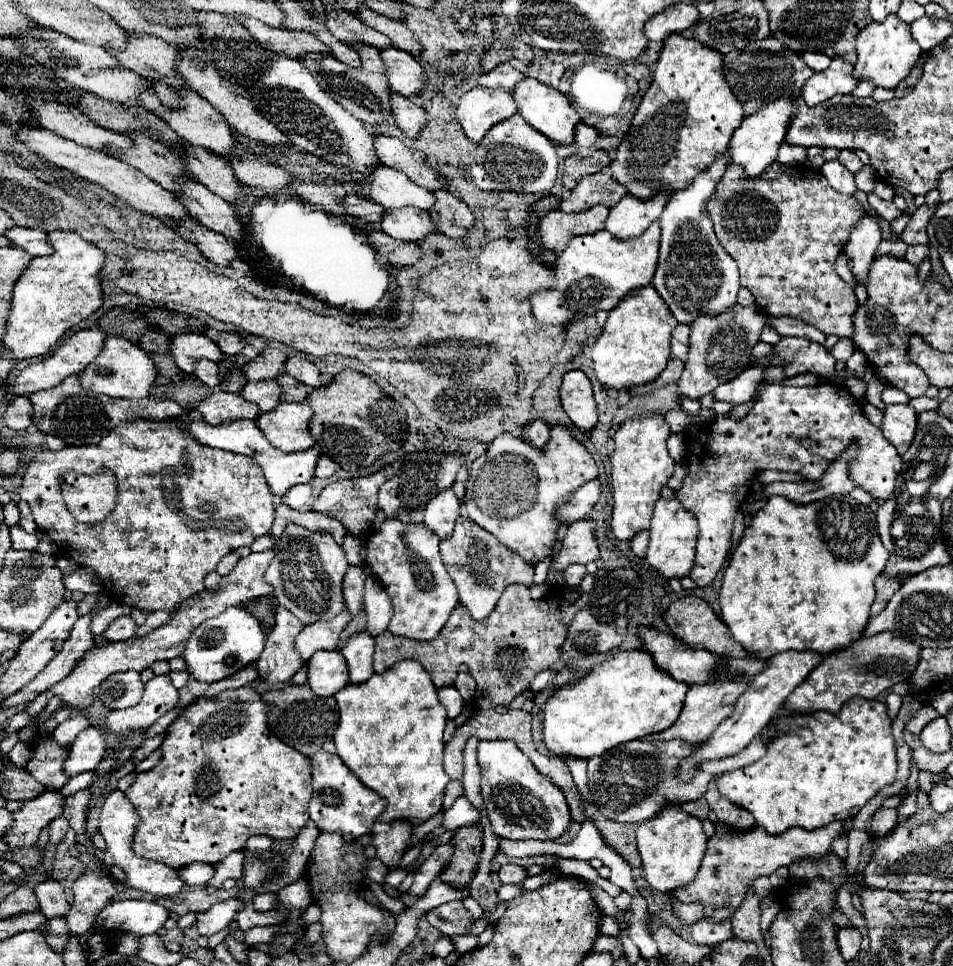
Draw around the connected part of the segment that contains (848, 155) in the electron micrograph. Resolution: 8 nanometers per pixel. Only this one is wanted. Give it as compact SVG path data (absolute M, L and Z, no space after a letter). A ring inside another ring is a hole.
M843 149L843 151L839 153L839 161L841 161L853 175L859 173L861 167L863 167L863 163L859 161L859 157L857 157L853 151L849 151L849 149Z

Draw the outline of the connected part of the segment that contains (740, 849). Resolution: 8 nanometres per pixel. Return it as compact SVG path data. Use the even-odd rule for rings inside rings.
M843 821L829 823L827 827L819 831L803 831L799 827L793 827L791 831L779 833L779 835L767 835L761 831L761 827L753 827L751 831L727 831L723 823L715 823L717 831L707 843L707 851L701 863L701 869L693 883L675 889L671 895L683 903L701 903L705 907L705 919L711 919L715 923L727 921L733 917L733 911L739 909L739 905L745 899L745 889L751 881L763 875L771 875L779 867L789 867L791 863L799 861L819 861L825 855L831 853L833 839L847 833Z

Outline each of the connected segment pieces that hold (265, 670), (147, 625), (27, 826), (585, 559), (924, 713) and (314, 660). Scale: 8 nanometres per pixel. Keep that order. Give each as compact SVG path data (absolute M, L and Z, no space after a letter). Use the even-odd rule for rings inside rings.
M277 607L275 627L267 635L267 645L255 663L261 681L269 685L291 681L291 677L303 665L303 661L293 649L295 637L301 629L303 623L291 611L287 611L285 607Z
M153 611L153 613L147 613L147 619L143 625L139 625L139 629L135 631L132 638L142 638L143 635L147 635L151 629L157 629L161 627L163 623L169 621L169 613L167 611Z
M45 791L33 801L23 803L23 807L13 813L13 825L9 827L9 831L5 831L5 843L9 843L11 847L33 847L37 843L41 829L47 827L61 813L63 813L63 795L57 791Z
M589 519L575 521L567 527L565 539L561 543L561 551L557 557L551 559L551 567L547 573L549 587L563 585L563 571L571 563L587 565L589 561L599 559L599 549L597 549L597 539L593 535L593 529L595 529L595 525Z
M923 705L923 707L907 721L905 729L907 729L909 733L913 733L913 735L919 735L921 729L923 729L931 719L935 719L935 717L937 717L937 711L935 711L933 707L929 707L929 705Z
M317 651L307 661L307 685L319 697L331 697L349 683L349 671L339 651Z

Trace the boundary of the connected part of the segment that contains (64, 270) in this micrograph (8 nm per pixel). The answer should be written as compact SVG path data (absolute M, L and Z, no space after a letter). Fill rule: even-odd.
M53 231L49 233L49 243L55 253L49 257L35 257L13 291L3 347L19 361L47 355L71 327L85 321L103 305L99 271L103 269L105 253L73 231Z

